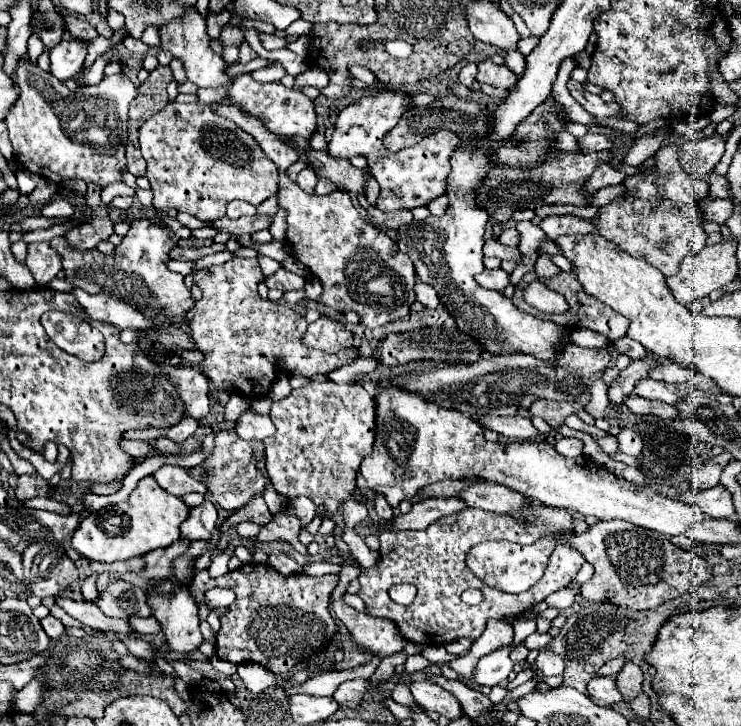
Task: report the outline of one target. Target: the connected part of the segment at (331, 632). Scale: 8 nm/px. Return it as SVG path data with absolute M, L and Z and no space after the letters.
M246 563L218 579L210 579L208 571L200 571L190 585L198 607L206 603L204 593L214 585L236 593L236 601L220 615L222 629L216 635L216 655L230 663L260 663L274 675L284 677L296 663L326 651L328 643L340 633L328 609L330 591L338 585L338 575L310 577L306 573L296 573L284 577L276 569L260 563Z

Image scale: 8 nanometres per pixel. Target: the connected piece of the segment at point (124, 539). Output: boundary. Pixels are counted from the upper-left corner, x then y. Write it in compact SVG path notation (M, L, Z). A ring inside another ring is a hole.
M152 475L138 481L126 501L90 513L72 533L70 545L92 561L126 561L148 551L168 547L180 539L180 525L188 517L188 507L180 497L164 491Z

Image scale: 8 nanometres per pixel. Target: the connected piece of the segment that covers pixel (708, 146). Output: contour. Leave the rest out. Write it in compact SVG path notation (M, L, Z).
M706 137L698 141L688 141L680 149L680 165L692 175L704 175L716 167L724 155L722 137Z

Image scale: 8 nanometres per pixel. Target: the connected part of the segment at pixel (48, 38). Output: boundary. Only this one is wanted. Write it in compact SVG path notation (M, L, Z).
M40 29L40 31L38 31L38 35L42 35L42 37L44 37L44 43L46 43L46 47L48 47L48 49L56 47L56 45L62 41L62 37L64 37L64 35L66 35L66 37L70 37L70 33L68 33L66 29L64 29L62 33L60 33L60 31L42 31L42 29Z

